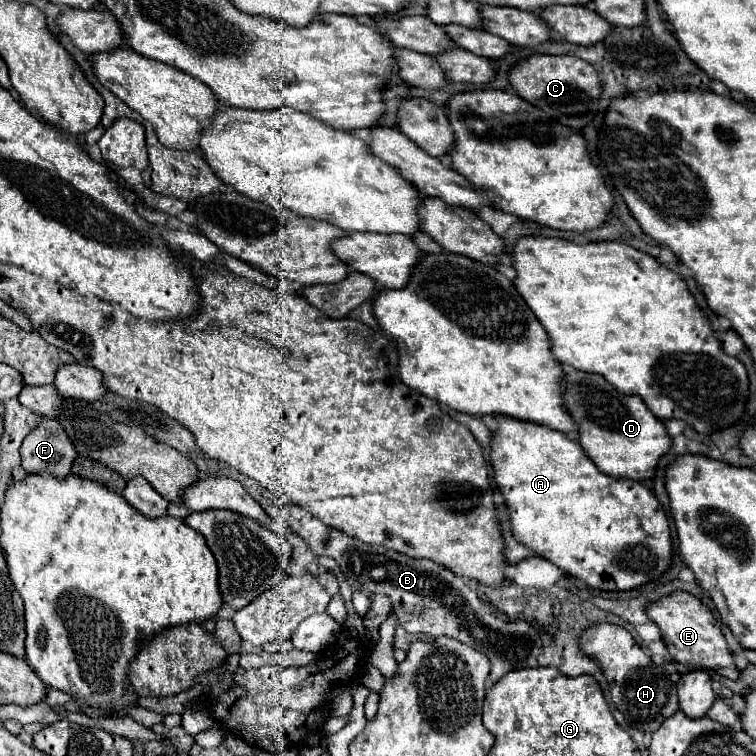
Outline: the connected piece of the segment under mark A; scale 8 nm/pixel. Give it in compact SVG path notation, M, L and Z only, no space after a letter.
M497 416L497 422L499 428L493 434L491 464L511 512L513 534L519 542L597 590L633 590L659 580L667 568L671 568L673 540L669 518L647 486L635 480L609 478L583 452L581 444L567 434L507 416Z

